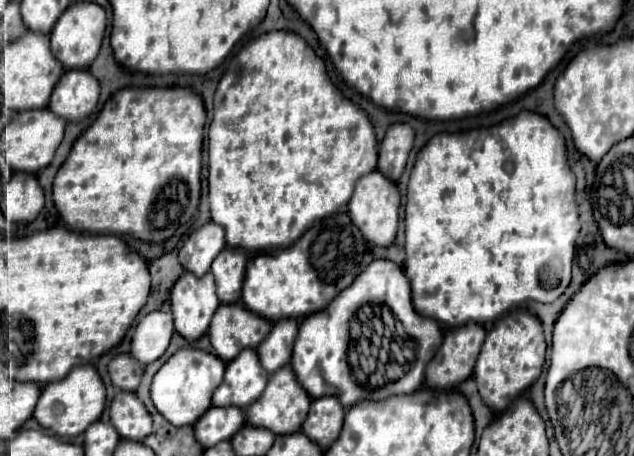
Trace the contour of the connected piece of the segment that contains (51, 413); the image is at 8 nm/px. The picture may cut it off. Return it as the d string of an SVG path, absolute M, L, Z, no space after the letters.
M84 364L84 366L76 366L74 370L70 370L66 378L58 382L50 382L42 388L40 400L34 410L34 418L38 420L42 428L48 428L58 436L78 436L94 420L102 416L104 404L106 404L104 382L92 364Z

